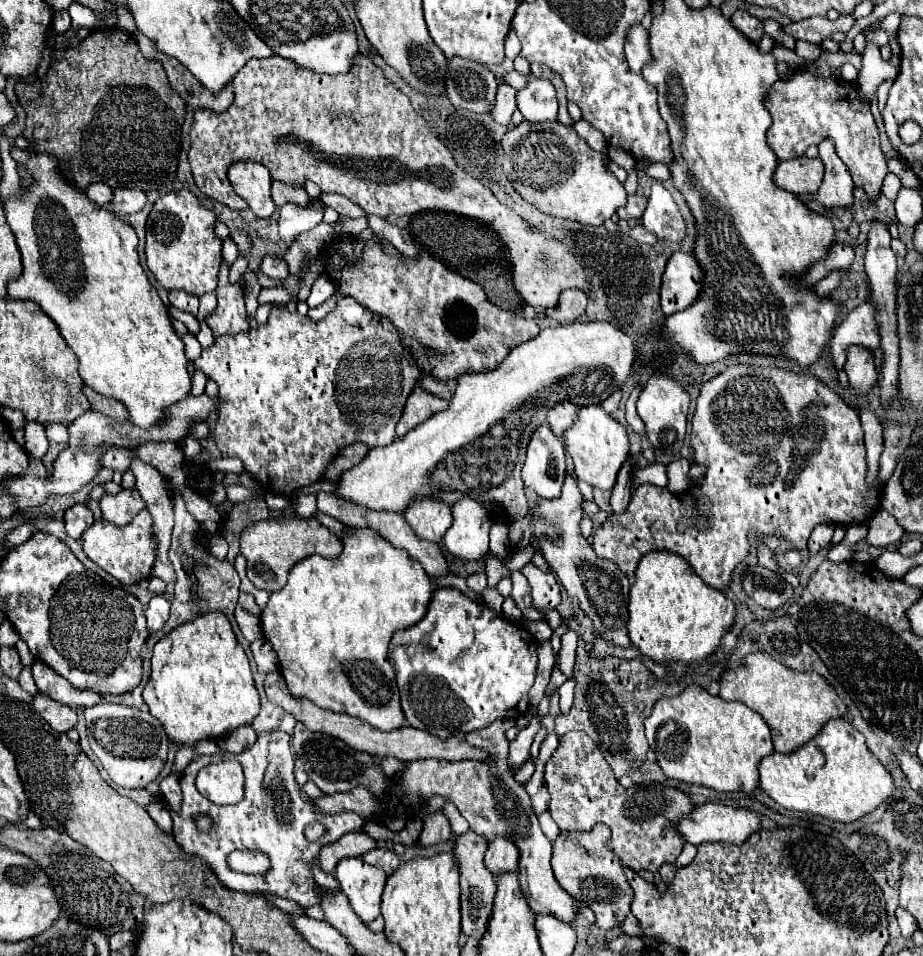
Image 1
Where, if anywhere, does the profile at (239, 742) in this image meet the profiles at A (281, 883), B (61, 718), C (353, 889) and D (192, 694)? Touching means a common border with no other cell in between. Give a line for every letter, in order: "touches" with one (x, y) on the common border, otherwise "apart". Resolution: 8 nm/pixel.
A: touches (244, 749)
B: apart
C: apart
D: touches (233, 731)

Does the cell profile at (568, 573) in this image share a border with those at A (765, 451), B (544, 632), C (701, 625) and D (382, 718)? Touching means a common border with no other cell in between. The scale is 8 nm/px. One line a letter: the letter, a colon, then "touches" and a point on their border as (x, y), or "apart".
A: touches (609, 561)
B: apart
C: touches (628, 612)
D: apart

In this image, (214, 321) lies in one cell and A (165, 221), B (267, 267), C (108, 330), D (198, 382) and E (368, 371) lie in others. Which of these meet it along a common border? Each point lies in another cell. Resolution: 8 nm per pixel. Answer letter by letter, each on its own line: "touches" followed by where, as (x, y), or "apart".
A: touches (217, 277)
B: apart
C: apart
D: apart
E: touches (233, 333)

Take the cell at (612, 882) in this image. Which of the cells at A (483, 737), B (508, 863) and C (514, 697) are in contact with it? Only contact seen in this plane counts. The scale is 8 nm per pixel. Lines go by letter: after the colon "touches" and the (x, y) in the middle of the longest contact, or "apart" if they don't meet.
A: touches (557, 880)
B: apart
C: apart

